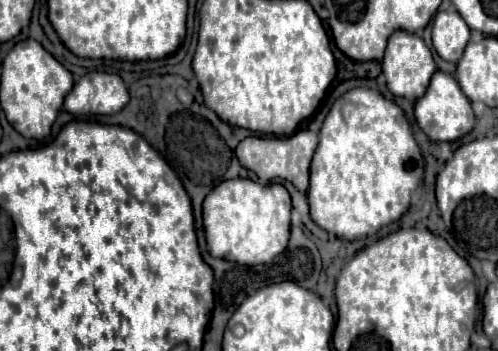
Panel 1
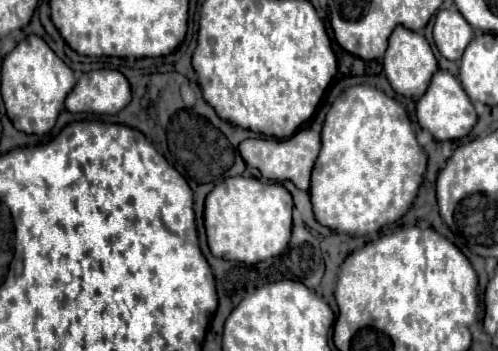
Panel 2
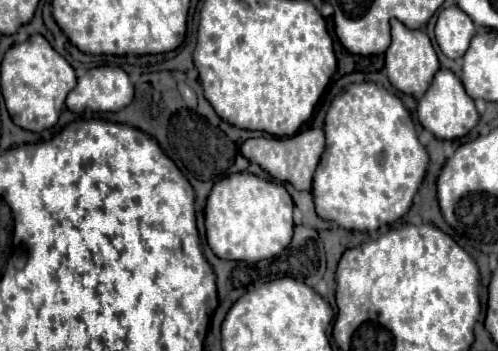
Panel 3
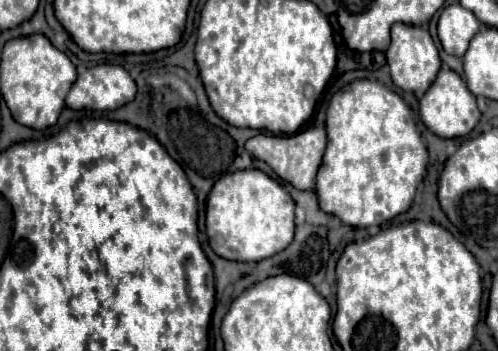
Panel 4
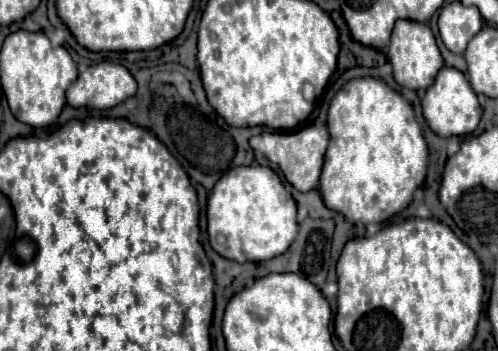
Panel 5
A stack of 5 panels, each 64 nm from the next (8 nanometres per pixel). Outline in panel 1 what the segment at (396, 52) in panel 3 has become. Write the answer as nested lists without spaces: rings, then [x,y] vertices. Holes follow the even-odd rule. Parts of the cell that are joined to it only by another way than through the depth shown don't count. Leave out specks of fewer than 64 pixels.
[[[402,30],[394,32],[388,38],[388,46],[386,46],[384,62],[382,62],[382,74],[386,76],[386,86],[394,96],[402,96],[406,100],[418,100],[426,92],[434,72],[436,72],[436,64],[434,64],[432,52],[422,38]]]

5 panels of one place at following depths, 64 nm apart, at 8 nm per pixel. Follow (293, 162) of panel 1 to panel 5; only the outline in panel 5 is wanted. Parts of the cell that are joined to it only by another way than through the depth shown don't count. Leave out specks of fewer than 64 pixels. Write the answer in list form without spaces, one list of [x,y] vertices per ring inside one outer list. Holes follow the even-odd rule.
[[[306,126],[296,132],[262,132],[258,136],[250,138],[250,146],[254,152],[264,154],[272,164],[276,164],[284,178],[300,192],[314,190],[318,186],[322,162],[324,162],[324,152],[328,146],[328,130],[318,128],[318,126]]]

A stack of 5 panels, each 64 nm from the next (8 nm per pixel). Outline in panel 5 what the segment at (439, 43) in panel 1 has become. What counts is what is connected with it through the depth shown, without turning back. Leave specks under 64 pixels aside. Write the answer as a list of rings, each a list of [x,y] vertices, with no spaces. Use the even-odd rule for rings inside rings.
[[[452,2],[442,8],[438,18],[438,30],[444,46],[454,54],[464,54],[468,40],[482,28],[482,16],[476,8]]]

